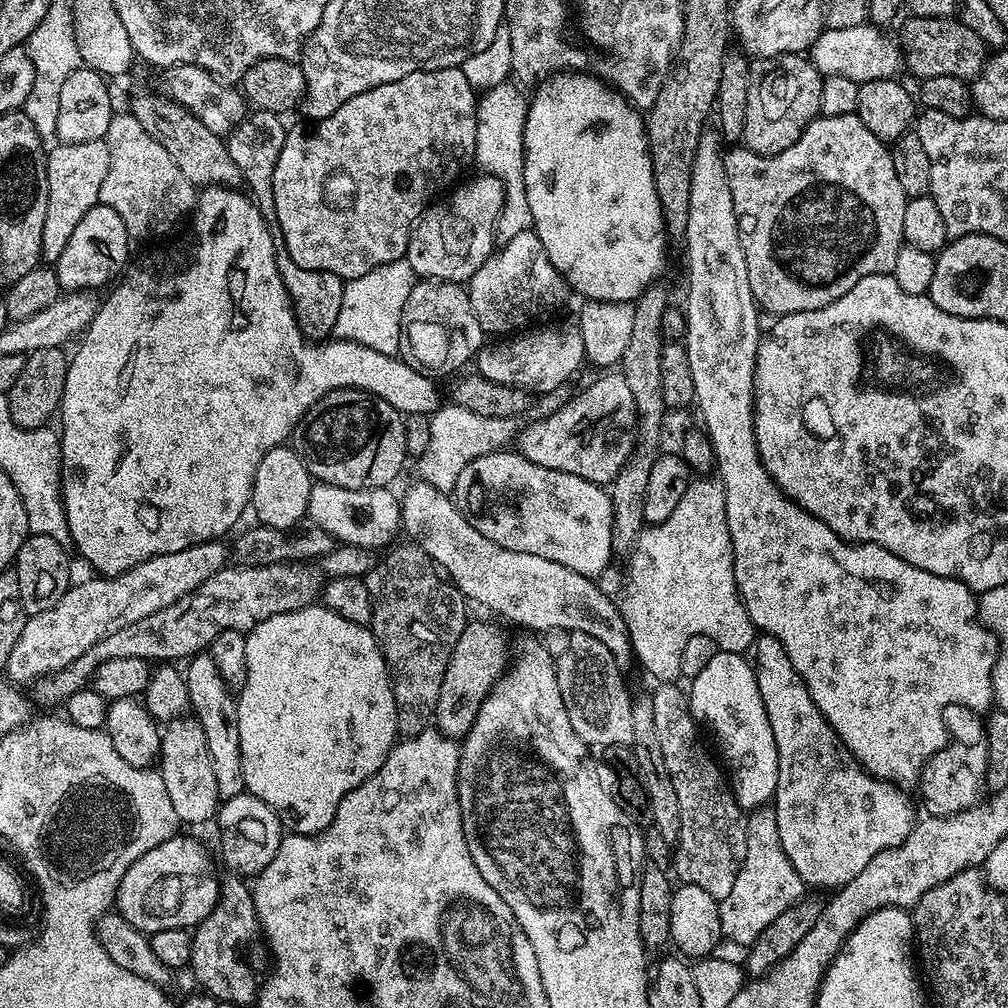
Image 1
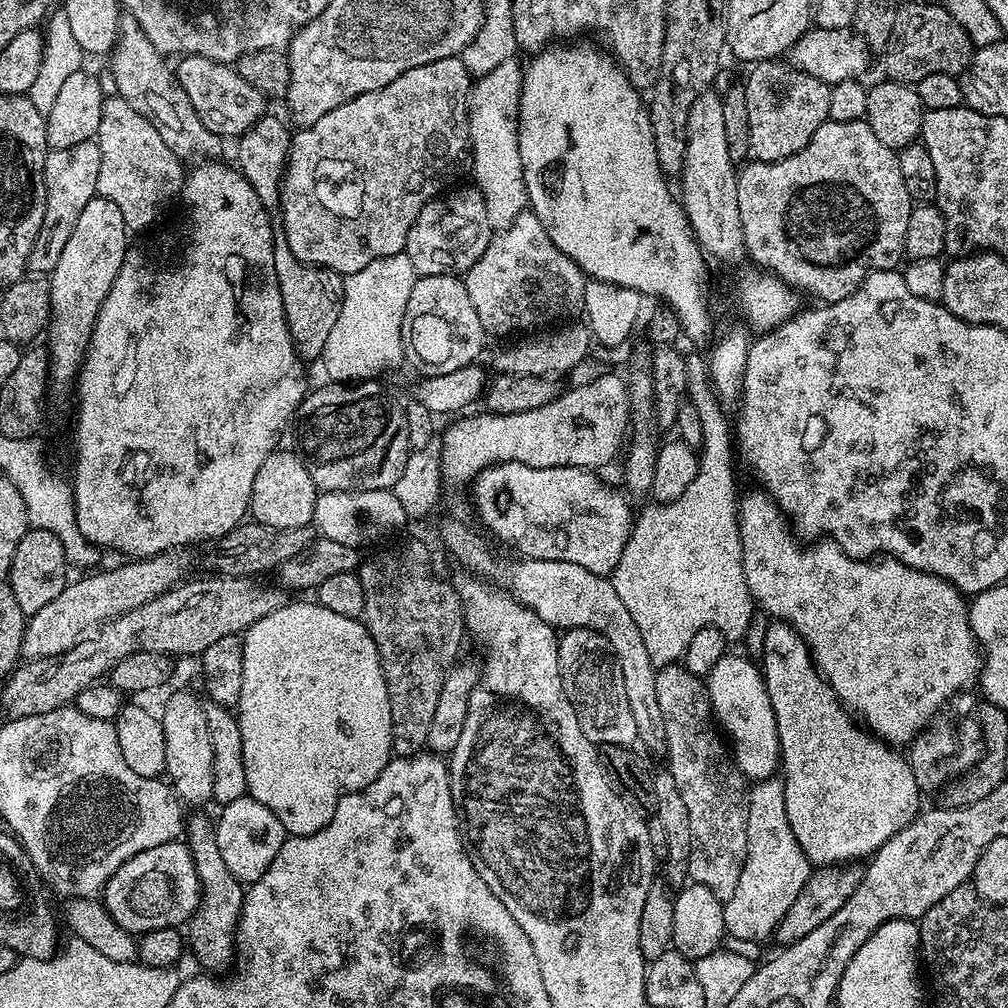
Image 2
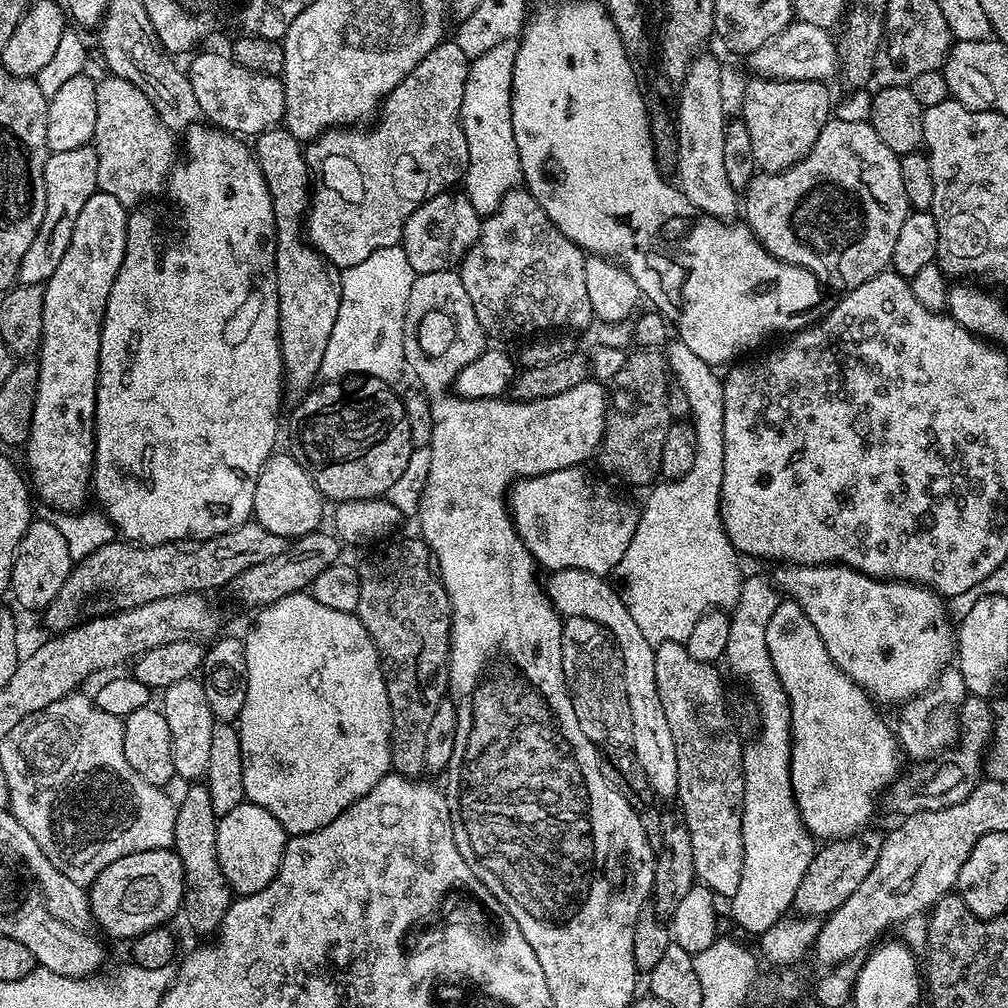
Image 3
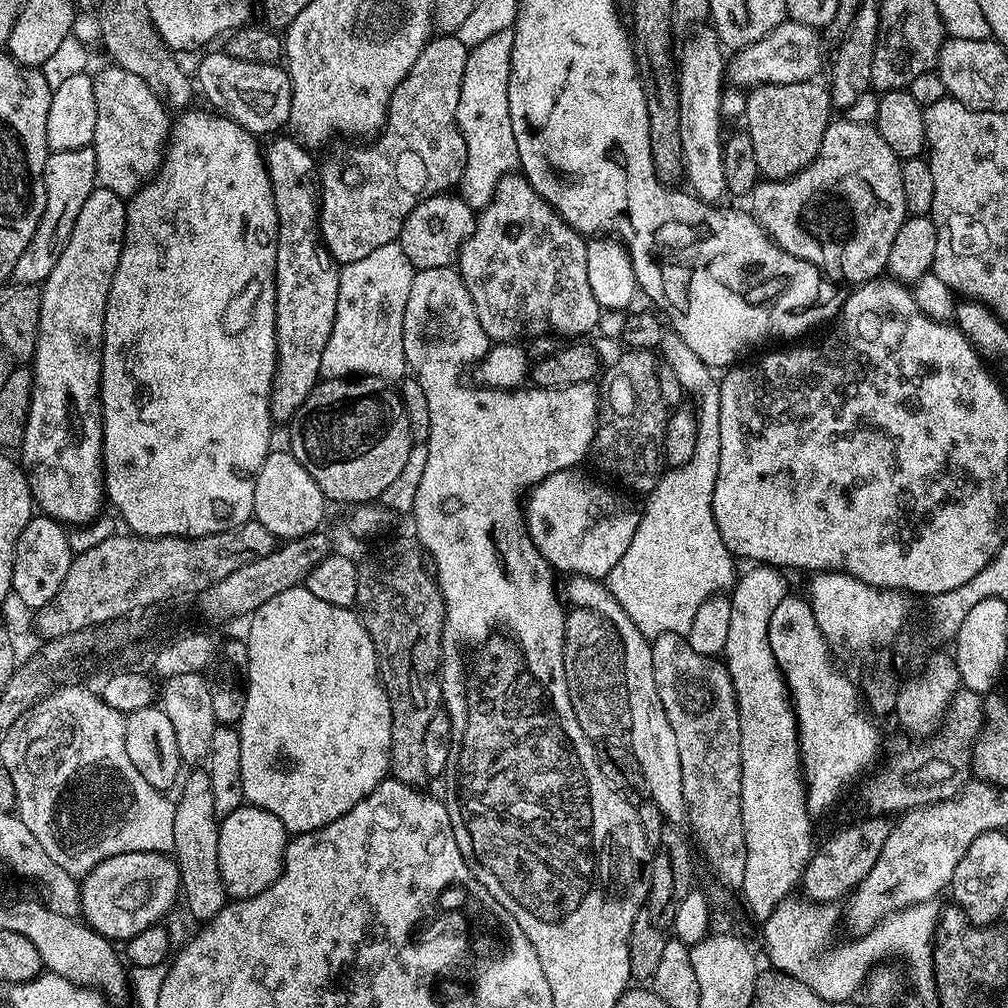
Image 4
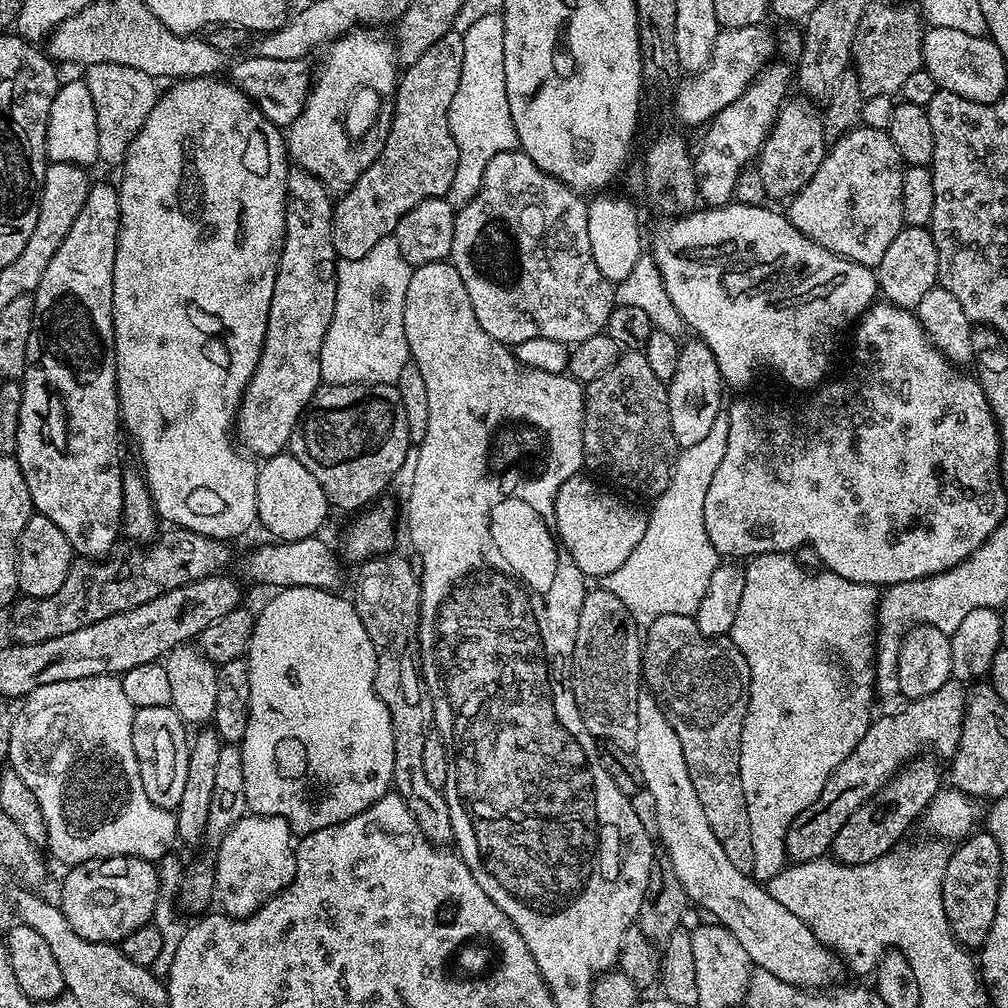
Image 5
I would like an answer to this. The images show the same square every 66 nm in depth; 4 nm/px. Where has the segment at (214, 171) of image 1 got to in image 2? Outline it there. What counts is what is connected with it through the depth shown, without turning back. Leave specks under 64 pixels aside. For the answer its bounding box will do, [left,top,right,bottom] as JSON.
[110,15,221,158]

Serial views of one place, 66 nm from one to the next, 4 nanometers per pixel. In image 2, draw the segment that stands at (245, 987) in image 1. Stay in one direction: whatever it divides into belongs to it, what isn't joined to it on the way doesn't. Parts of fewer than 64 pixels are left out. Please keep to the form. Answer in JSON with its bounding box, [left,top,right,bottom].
[186,815,246,974]

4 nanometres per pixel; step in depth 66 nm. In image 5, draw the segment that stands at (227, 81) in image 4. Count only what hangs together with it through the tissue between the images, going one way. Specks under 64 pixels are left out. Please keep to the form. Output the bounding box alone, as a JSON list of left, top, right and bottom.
[231,54,314,126]

